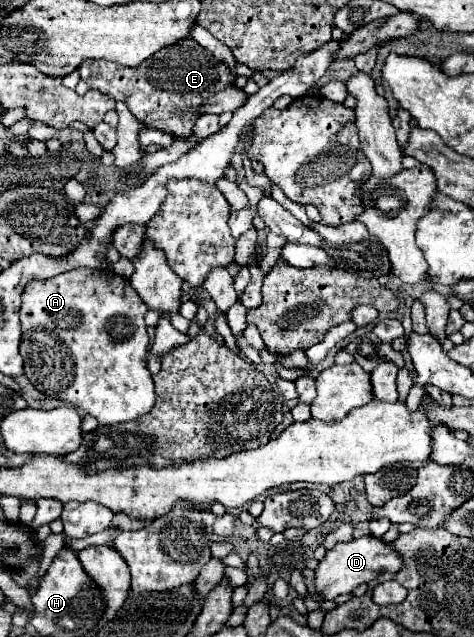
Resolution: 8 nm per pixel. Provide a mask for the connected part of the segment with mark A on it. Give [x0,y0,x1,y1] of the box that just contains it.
[21,267,155,425]

